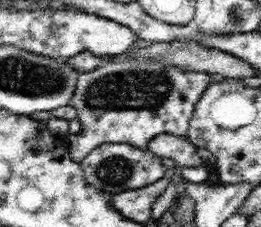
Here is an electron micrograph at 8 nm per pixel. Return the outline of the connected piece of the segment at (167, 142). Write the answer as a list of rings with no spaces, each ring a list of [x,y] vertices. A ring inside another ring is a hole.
[[[161,132],[149,140],[148,147],[162,158],[172,158],[178,166],[200,166],[202,159],[198,147],[186,134]]]

